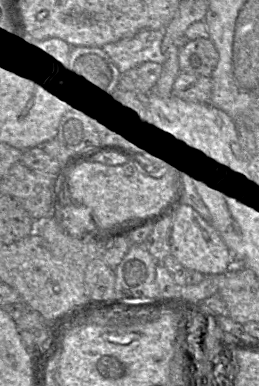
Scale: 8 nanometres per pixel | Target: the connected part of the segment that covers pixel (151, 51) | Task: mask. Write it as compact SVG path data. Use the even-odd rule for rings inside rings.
M164 29L141 30L131 38L108 43L102 49L123 74L145 62L163 65L166 60L161 49L164 36Z

